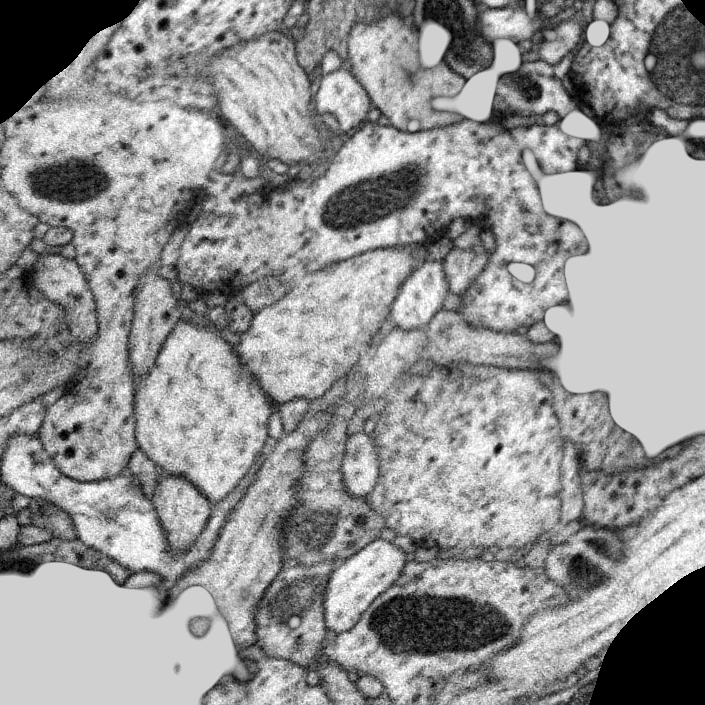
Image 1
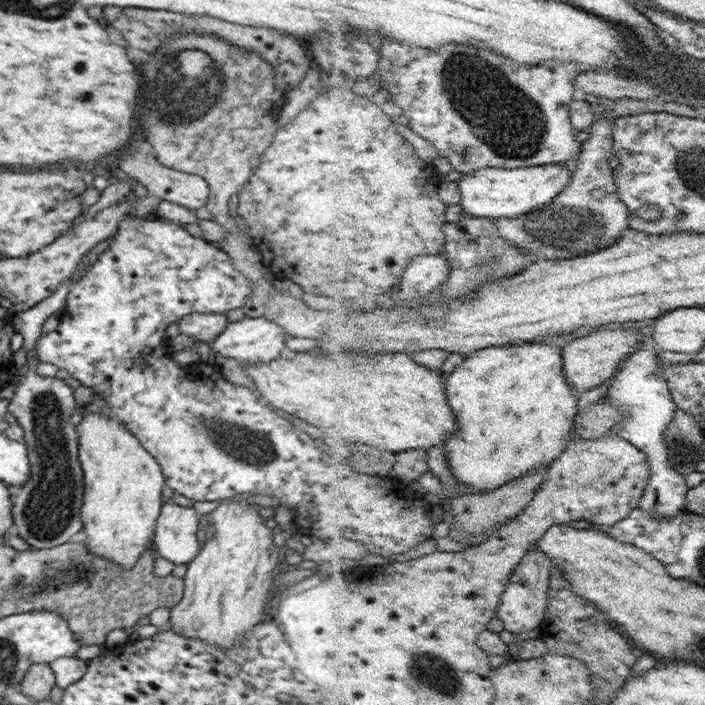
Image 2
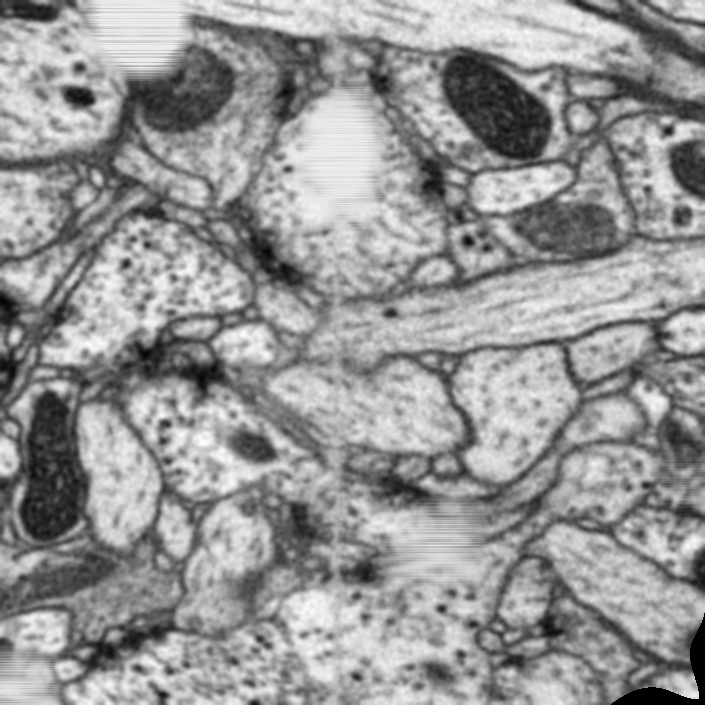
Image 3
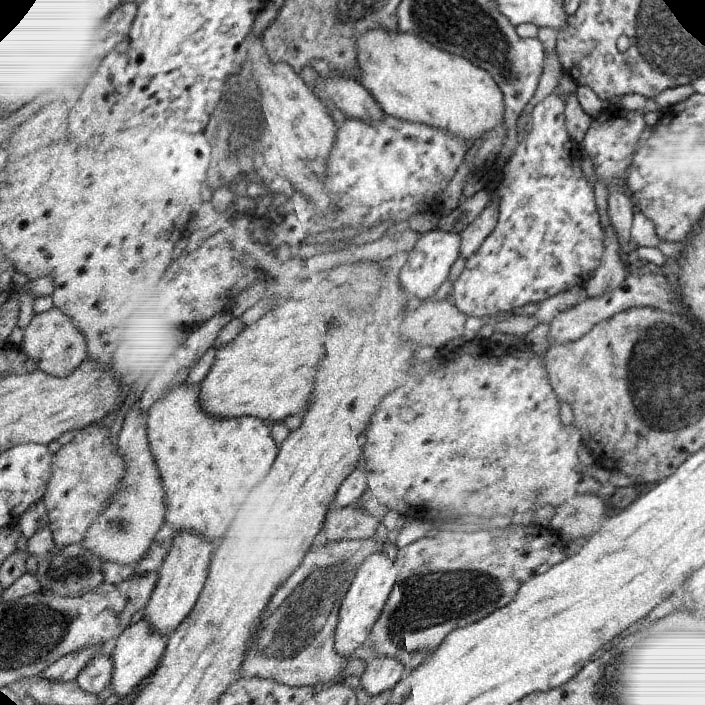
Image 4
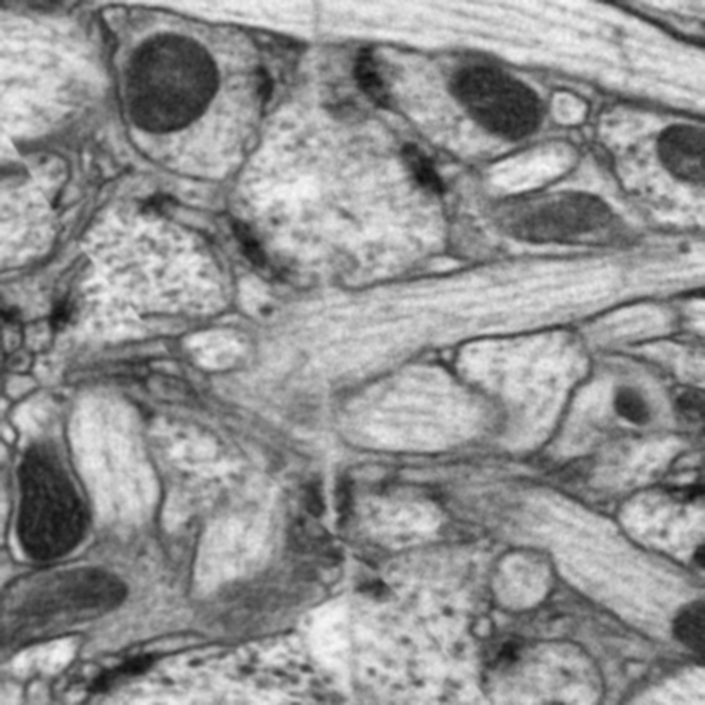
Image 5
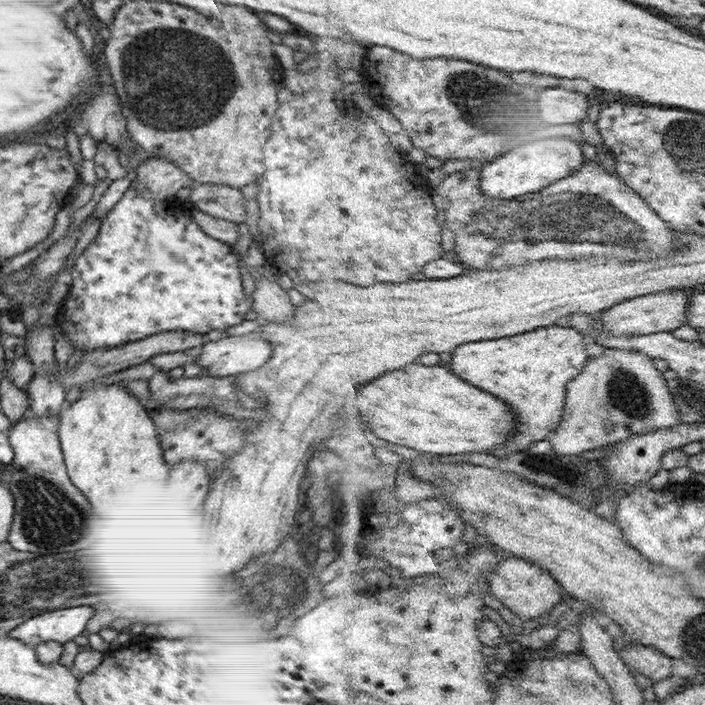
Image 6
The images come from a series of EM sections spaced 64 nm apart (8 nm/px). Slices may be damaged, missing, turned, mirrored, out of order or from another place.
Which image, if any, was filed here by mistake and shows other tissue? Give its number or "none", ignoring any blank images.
none

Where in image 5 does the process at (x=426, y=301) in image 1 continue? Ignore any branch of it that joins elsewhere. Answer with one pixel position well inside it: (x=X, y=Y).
(x=215, y=350)

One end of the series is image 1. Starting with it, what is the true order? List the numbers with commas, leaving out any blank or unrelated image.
1, 2, 3, 4, 5, 6

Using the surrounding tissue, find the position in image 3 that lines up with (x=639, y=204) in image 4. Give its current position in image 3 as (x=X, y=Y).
(x=61, y=216)

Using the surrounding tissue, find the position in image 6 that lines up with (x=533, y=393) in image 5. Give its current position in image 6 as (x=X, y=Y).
(x=528, y=392)

